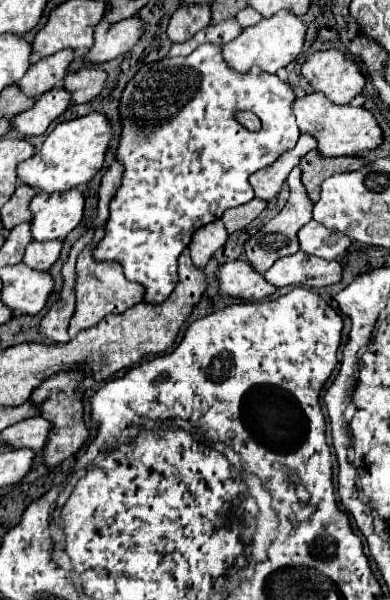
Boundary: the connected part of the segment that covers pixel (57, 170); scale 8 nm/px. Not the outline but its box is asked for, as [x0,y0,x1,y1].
[17,112,111,194]

